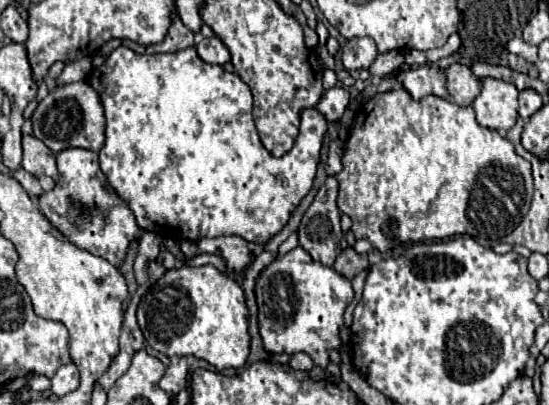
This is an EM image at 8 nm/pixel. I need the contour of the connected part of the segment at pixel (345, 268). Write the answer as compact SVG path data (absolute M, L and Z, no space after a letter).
M352 247L344 249L336 263L334 263L334 269L344 275L346 279L354 279L358 273L362 273L364 269L368 269L368 255L362 255L362 253L356 253Z

